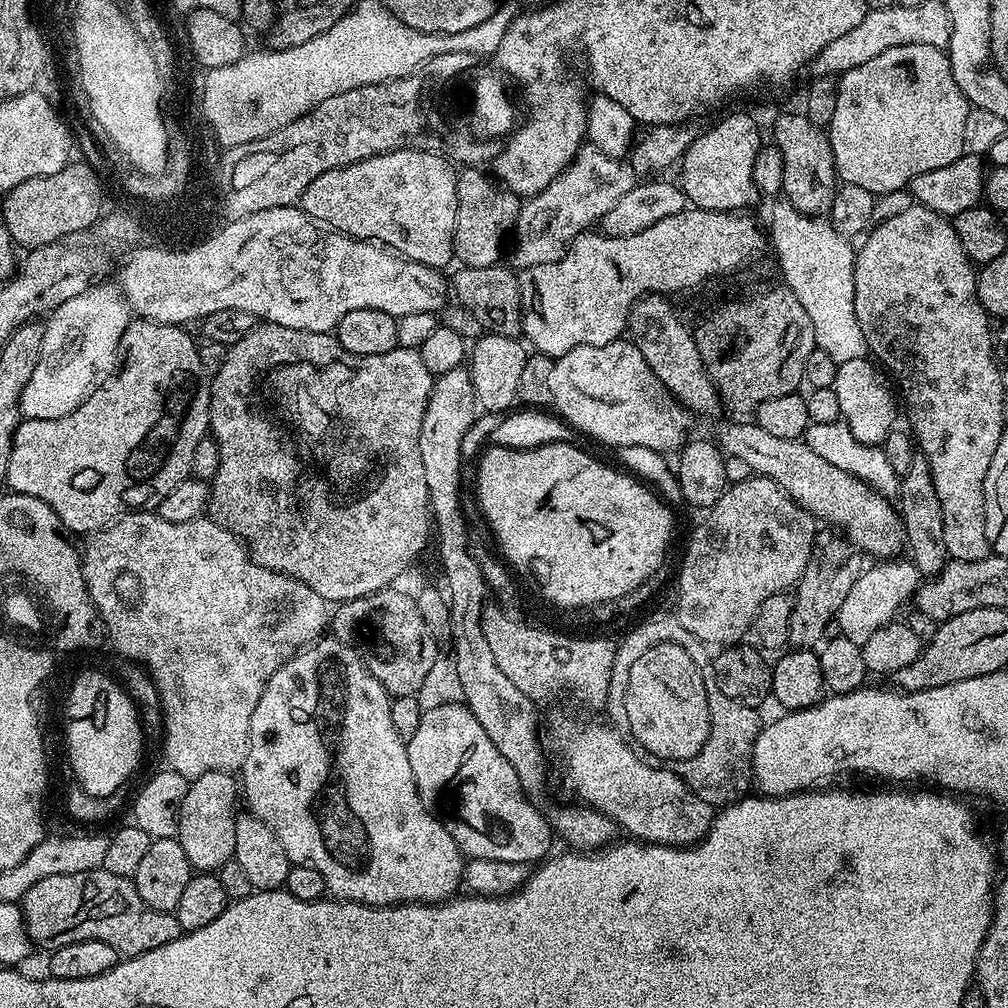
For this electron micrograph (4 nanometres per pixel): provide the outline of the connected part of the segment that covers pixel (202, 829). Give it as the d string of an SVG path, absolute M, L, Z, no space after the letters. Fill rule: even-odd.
M207 772L189 783L186 798L180 800L178 839L197 873L215 873L233 859L234 826L238 815L236 800L238 804L238 780L231 772Z

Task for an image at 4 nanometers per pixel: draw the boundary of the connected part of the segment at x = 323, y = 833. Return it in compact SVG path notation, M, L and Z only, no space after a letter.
M321 638L314 644L291 656L282 667L266 682L254 714L250 714L250 738L248 753L242 769L242 800L247 811L262 818L270 830L282 842L292 864L314 866L326 882L328 892L338 900L352 900L355 904L373 904L376 908L389 908L392 904L439 904L451 900L461 891L464 882L466 857L460 847L450 838L446 826L422 802L414 782L414 770L410 770L408 745L394 731L394 722L390 718L390 706L393 697L374 678L371 667L360 658L353 645L344 644L335 638Z

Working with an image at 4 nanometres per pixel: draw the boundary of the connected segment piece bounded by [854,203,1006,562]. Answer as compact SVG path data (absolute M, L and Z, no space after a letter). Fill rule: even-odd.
M913 203L910 210L898 214L895 218L879 221L863 237L863 240L864 245L861 248L859 245L854 262L854 314L858 318L858 326L862 326L862 334L868 343L868 352L890 373L898 389L903 411L904 408L908 411L909 426L907 427L910 429L910 435L919 455L923 456L924 461L928 464L934 482L934 490L938 493L938 502L942 502L942 538L946 542L949 557L962 562L978 562L990 555L986 538L984 483L986 474L990 470L990 458L994 458L994 450L998 450L998 438L1002 438L1006 420L1004 420L1004 380L1000 377L1002 368L996 363L996 357L992 354L994 328L993 325L988 325L990 323L988 311L982 306L982 302L978 302L977 269L969 260L966 250L962 250L962 242L958 242L958 234L954 230L951 219L947 216L939 216L934 210L926 210L918 203Z

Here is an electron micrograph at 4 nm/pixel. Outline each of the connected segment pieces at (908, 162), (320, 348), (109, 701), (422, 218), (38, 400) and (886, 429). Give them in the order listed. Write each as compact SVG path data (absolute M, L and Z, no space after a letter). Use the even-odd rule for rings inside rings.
M911 44L910 46L894 46L894 50L886 50L886 54L878 54L878 58L870 58L870 62L862 66L854 66L854 70L845 72L838 80L838 106L834 109L834 118L826 131L830 138L830 146L834 150L834 166L836 175L850 186L862 186L862 190L870 190L875 197L885 196L899 188L907 189L908 183L918 174L930 174L930 170L939 170L942 166L950 166L959 156L965 155L962 133L969 110L969 102L962 94L958 82L954 82L952 67L948 61L948 53L943 48Z
M267 322L257 323L256 327L250 330L250 334L246 334L246 338L242 338L237 344L231 345L227 349L228 352L224 356L224 361L220 364L216 376L211 377L210 389L212 392L212 405L215 407L215 415L213 424L219 432L220 440L226 440L230 444L230 451L226 453L226 460L229 462L231 471L238 470L238 486L232 488L227 481L217 481L211 485L208 494L207 515L218 526L222 526L226 530L230 530L236 536L244 541L245 545L250 549L252 559L257 560L262 566L266 566L275 572L293 572L297 580L301 580L306 586L310 586L310 590L314 590L314 594L318 594L324 600L329 602L343 602L345 600L353 600L354 598L362 598L368 596L372 592L382 592L385 588L395 585L396 579L415 562L420 556L427 540L430 540L430 509L428 506L428 487L426 486L426 470L422 470L422 454L418 450L418 434L422 434L422 414L428 405L428 399L432 393L434 377L430 374L430 370L426 370L426 366L422 363L419 351L415 348L397 347L385 354L384 372L388 378L392 380L384 380L384 385L375 389L371 395L372 401L375 403L372 409L367 409L360 416L355 417L353 421L353 430L350 434L349 444L346 445L344 452L344 464L336 465L336 476L327 484L328 492L336 492L336 496L320 496L316 500L316 508L307 508L308 500L304 496L300 496L301 483L300 475L293 469L292 449L286 446L286 442L277 437L272 430L266 426L265 422L259 418L253 404L252 395L254 394L253 381L256 380L257 373L261 369L268 368L268 365L276 364L277 361L299 360L308 356L310 360L326 361L337 357L340 343L337 342L335 335L326 332L307 332L306 330L294 330L286 326L278 326ZM372 448L376 448L376 452L380 452L380 456L384 456L384 472L376 471L376 476L372 476L372 480L376 480L376 484L372 484L372 488L368 488L368 504L356 504L356 500L360 500L360 492L364 492L364 488L360 488L360 484L364 484L364 468L368 468L368 464L377 465L376 452L372 452Z
M82 673L64 700L64 744L68 747L68 764L76 775L78 787L95 796L117 795L121 791L119 788L135 774L140 759L146 756L137 701L132 701L106 673Z
M403 148L354 162L350 166L326 170L326 174L318 174L318 178L314 178L310 186L306 186L298 204L309 218L321 226L327 226L346 236L354 236L357 240L387 246L391 251L424 264L427 268L444 270L454 260L452 235L456 229L456 211L460 197L456 189L457 175L457 169L444 157L432 152Z
M97 283L78 298L53 308L44 324L44 341L38 366L22 390L20 415L25 420L62 418L117 371L120 343L130 323L130 309L119 287Z
M864 356L844 358L839 361L836 370L835 390L838 394L840 419L846 426L850 426L850 434L854 434L854 438L863 444L883 445L885 438L894 430L895 424L892 423L896 420L896 408L898 412L898 396L889 377Z

